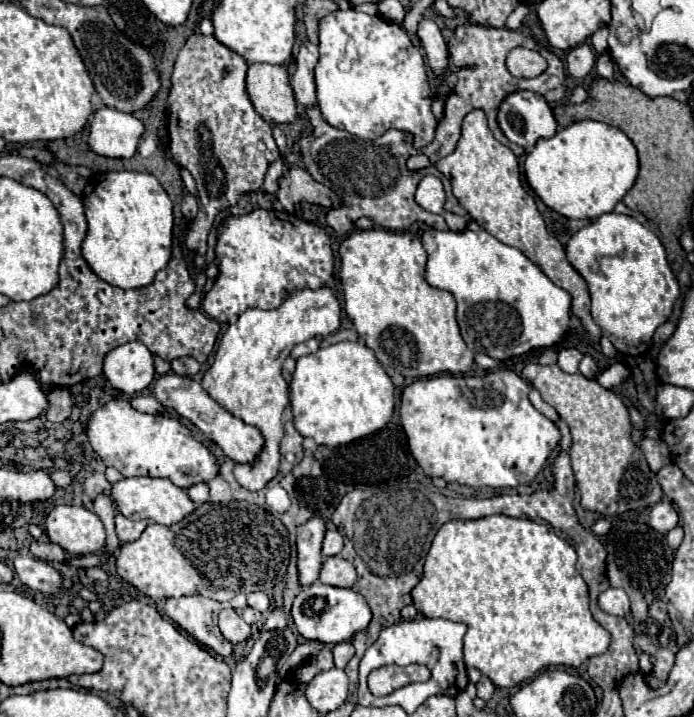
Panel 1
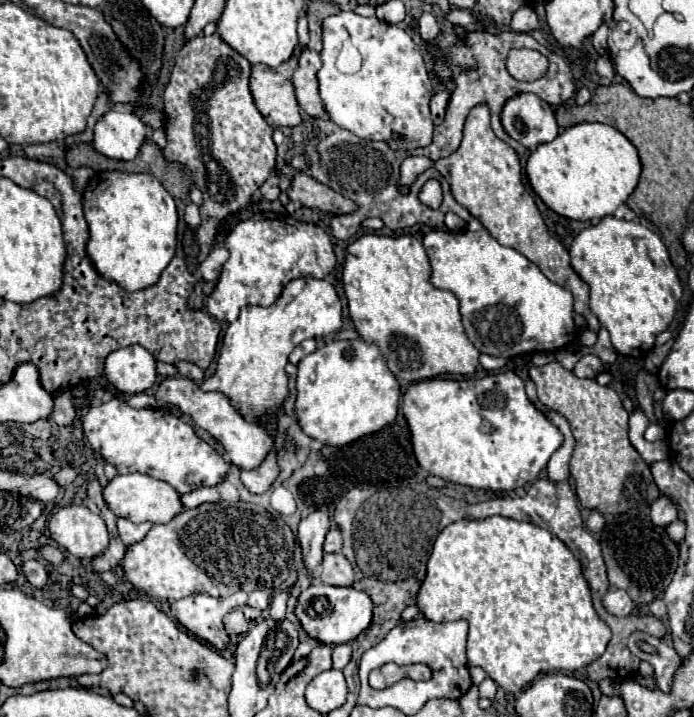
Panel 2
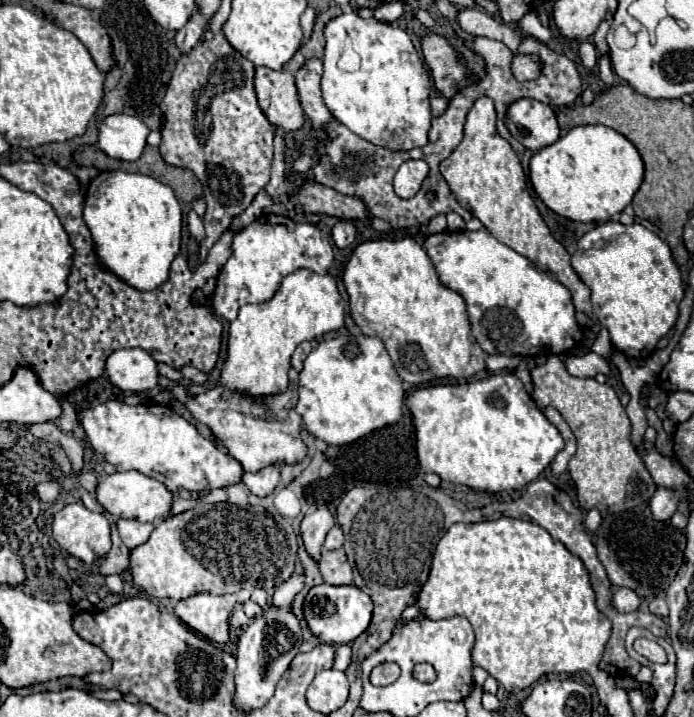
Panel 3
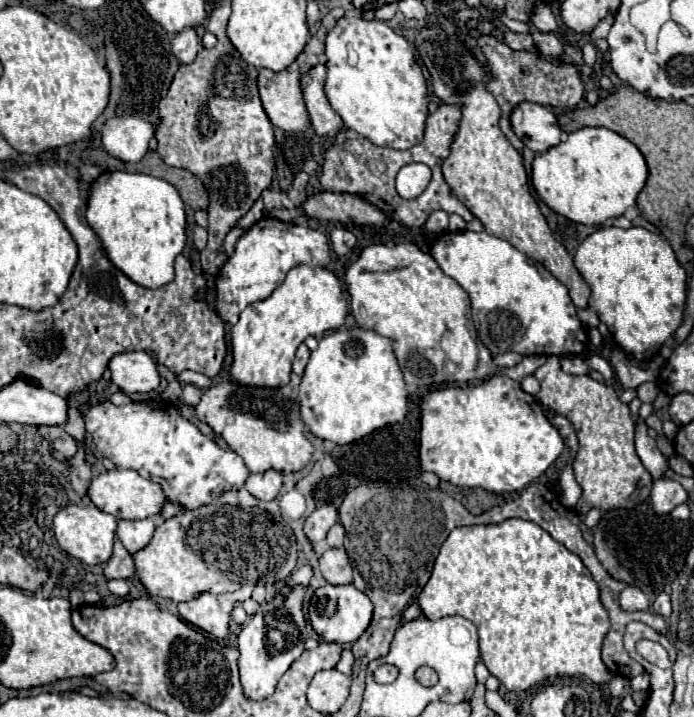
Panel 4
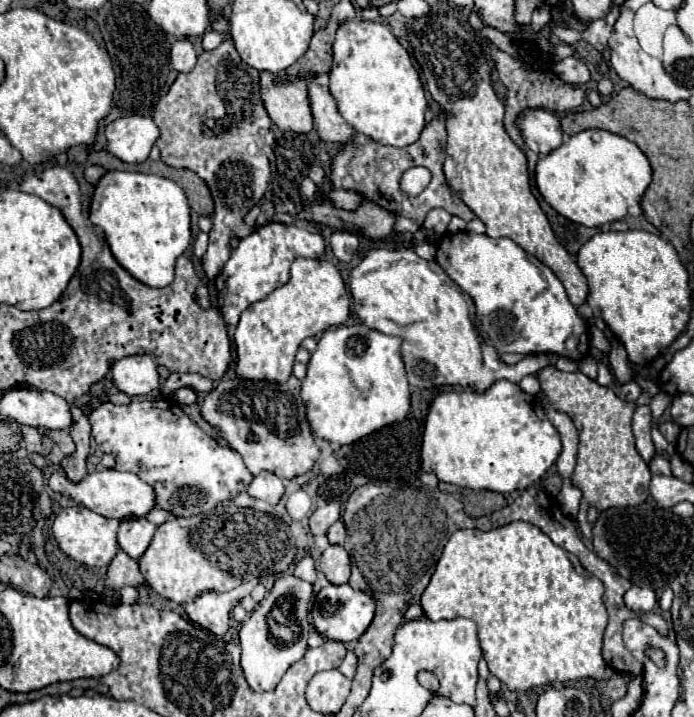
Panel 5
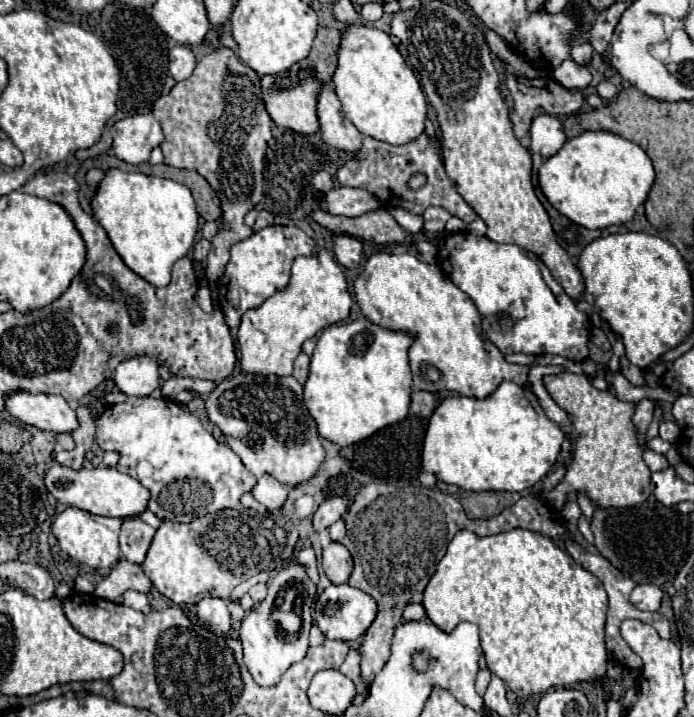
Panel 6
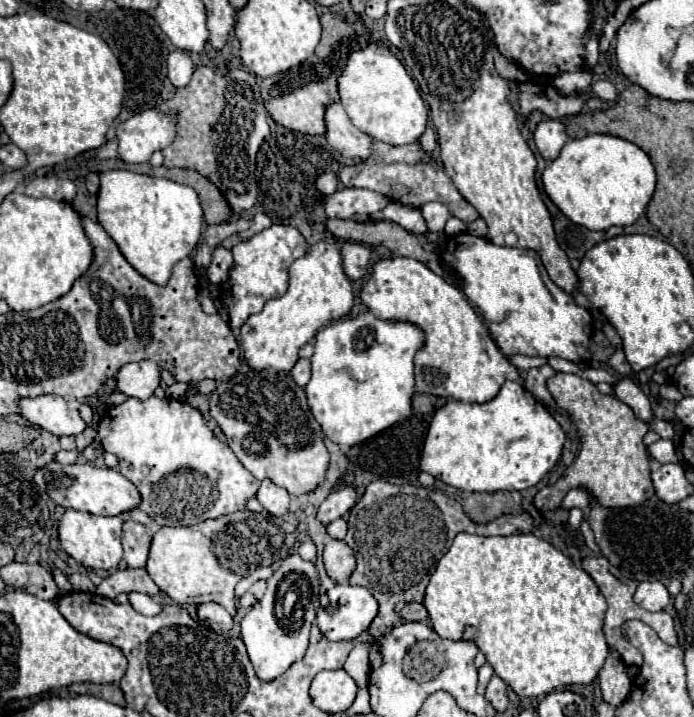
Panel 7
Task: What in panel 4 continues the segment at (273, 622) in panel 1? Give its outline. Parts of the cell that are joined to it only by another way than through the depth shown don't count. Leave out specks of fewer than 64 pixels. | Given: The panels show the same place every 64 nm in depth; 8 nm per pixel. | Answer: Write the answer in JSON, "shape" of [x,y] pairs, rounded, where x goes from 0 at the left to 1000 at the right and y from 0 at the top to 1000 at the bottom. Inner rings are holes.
{"shape":[[[441,784],[418,801],[418,806],[412,812],[412,820],[406,820],[406,826],[415,826],[415,817],[421,817],[421,815],[444,815],[447,806],[450,806],[450,789]]]}

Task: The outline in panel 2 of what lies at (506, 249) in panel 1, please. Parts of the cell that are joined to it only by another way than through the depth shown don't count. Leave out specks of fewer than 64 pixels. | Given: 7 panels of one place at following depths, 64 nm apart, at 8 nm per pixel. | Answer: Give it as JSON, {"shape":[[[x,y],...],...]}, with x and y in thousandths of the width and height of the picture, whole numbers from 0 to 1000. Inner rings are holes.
{"shape":[[[622,321],[611,329],[611,346],[622,368],[622,396],[657,410],[671,466],[695,494],[735,499],[749,491],[801,491],[830,471],[821,404],[793,393],[772,368],[741,346],[718,340],[703,321]]]}

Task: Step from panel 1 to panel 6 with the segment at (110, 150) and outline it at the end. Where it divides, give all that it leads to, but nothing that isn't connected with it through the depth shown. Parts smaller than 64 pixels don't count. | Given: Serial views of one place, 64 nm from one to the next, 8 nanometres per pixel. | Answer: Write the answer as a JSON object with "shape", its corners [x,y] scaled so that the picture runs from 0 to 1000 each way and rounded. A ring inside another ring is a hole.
{"shape":[[[213,156],[202,162],[184,162],[161,176],[164,215],[184,229],[205,229],[216,220],[216,212],[236,198],[231,170]]]}

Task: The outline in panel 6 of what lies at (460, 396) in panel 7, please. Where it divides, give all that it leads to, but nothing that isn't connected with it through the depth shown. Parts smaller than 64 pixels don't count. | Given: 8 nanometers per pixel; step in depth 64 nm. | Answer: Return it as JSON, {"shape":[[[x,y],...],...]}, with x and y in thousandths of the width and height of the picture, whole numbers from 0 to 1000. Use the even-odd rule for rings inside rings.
{"shape":[[[539,354],[522,382],[510,393],[513,421],[519,424],[522,435],[545,455],[562,457],[562,460],[585,460],[591,466],[599,466],[599,477],[591,485],[591,513],[597,524],[597,541],[614,544],[614,547],[660,547],[663,552],[703,555],[726,530],[758,536],[761,527],[761,510],[749,508],[732,508],[729,502],[706,502],[703,491],[697,485],[697,474],[692,466],[692,438],[683,427],[683,421],[660,402],[654,399],[628,368],[614,368],[602,363],[597,354]]]}

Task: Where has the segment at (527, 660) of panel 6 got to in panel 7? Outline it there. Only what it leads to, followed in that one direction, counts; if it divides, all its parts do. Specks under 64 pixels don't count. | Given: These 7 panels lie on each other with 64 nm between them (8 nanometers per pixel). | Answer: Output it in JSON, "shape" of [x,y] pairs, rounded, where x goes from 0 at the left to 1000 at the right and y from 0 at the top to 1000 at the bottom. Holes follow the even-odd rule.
{"shape":[[[671,742],[660,745],[620,806],[611,845],[628,884],[637,890],[663,893],[674,873],[686,876],[680,895],[746,971],[772,974],[801,960],[853,954],[879,909],[867,881],[873,837],[862,817],[839,792],[830,792],[816,773],[769,745],[706,750]]]}

